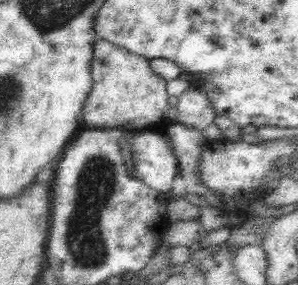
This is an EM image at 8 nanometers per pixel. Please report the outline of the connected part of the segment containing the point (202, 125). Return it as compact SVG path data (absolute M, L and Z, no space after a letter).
M194 84L179 96L176 106L178 112L174 116L178 123L203 131L214 123L217 116L210 109L210 102L202 88Z

